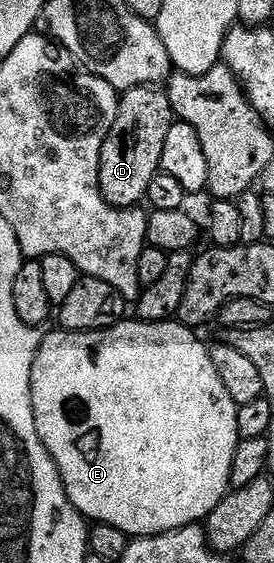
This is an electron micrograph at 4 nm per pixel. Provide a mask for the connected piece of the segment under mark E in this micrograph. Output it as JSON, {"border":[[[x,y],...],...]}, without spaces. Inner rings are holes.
{"border":[[[127,320],[119,326],[113,326],[111,330],[93,330],[87,334],[61,328],[55,331],[55,334],[47,333],[38,346],[32,364],[30,395],[36,432],[40,432],[40,440],[48,456],[52,456],[60,472],[71,504],[82,513],[83,518],[91,523],[120,528],[120,532],[134,538],[167,534],[209,518],[216,504],[220,504],[231,489],[232,456],[236,452],[240,439],[236,428],[238,406],[232,400],[232,396],[228,396],[228,388],[224,388],[220,380],[220,372],[216,372],[216,364],[212,364],[207,343],[202,343],[194,335],[197,333],[191,327],[184,326],[177,320],[169,322]]]}

